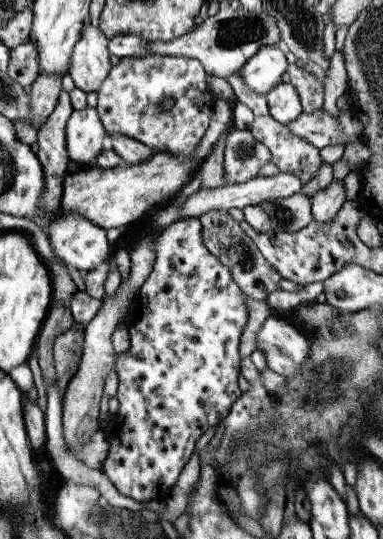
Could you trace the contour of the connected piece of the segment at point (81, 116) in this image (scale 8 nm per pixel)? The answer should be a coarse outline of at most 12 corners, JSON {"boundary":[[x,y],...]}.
{"boundary":[[94,107],[66,122],[68,157],[90,162],[103,152],[107,129]]}

